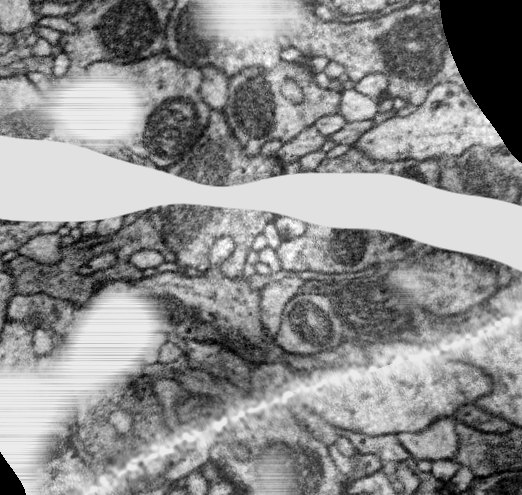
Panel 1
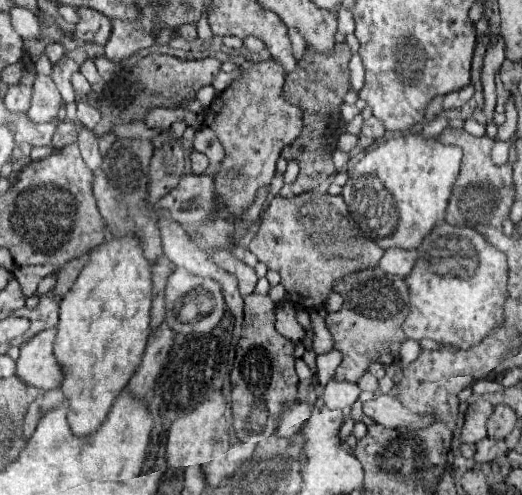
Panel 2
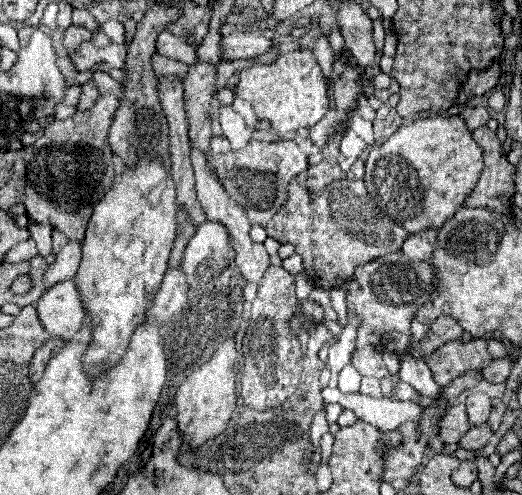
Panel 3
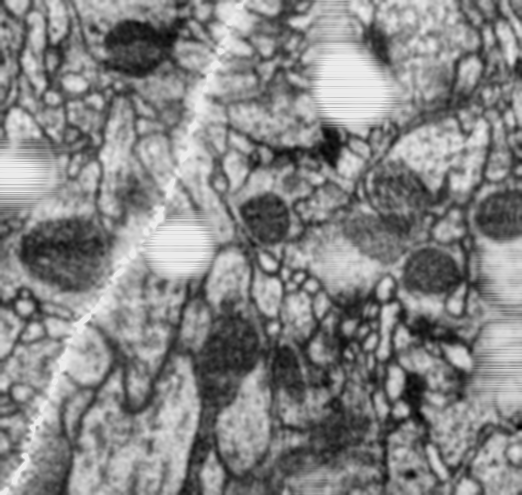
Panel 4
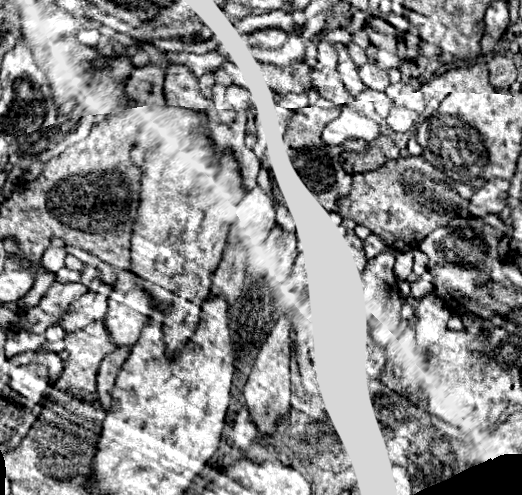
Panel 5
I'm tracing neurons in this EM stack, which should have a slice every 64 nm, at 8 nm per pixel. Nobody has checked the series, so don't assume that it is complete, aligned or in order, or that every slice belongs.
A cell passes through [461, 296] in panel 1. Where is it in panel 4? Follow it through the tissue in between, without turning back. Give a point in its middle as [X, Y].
[242, 430]

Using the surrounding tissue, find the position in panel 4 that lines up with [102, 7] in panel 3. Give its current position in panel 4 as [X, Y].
[75, 80]

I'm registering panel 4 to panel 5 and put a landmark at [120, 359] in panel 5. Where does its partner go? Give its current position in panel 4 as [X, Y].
[86, 397]

